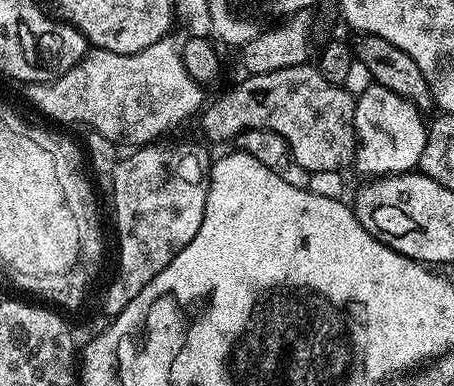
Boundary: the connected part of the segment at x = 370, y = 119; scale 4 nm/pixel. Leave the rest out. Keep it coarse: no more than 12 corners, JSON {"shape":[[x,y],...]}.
{"shape":[[373,83],[355,97],[354,168],[411,172],[428,129],[421,109]]}

